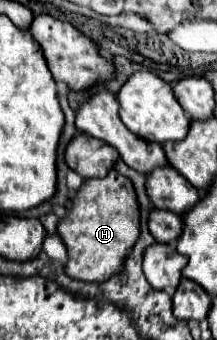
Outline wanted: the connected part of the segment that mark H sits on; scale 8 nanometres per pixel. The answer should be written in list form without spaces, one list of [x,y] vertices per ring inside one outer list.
[[[109,169],[109,173],[101,179],[83,179],[83,185],[75,191],[71,211],[57,223],[57,233],[67,249],[69,259],[65,263],[65,273],[69,277],[101,283],[107,281],[111,275],[119,273],[123,269],[127,253],[131,251],[131,247],[139,237],[139,205],[131,181],[119,175],[115,169]]]

